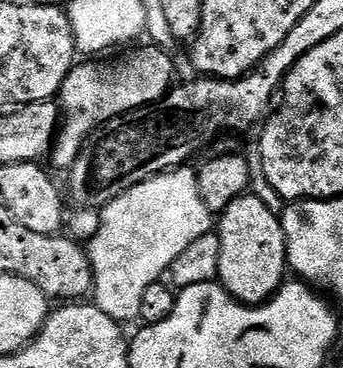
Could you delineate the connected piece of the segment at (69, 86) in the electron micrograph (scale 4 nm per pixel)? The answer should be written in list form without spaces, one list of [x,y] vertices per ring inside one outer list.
[[[146,43],[143,49],[134,49],[115,61],[102,61],[106,59],[86,59],[83,63],[75,64],[70,70],[68,79],[64,79],[60,94],[60,128],[55,136],[52,146],[52,158],[62,171],[69,170],[75,159],[80,155],[82,146],[88,138],[93,137],[94,130],[102,128],[117,117],[123,117],[125,113],[134,113],[151,104],[155,99],[161,99],[170,92],[175,84],[174,61],[165,53],[163,46],[158,43]]]

